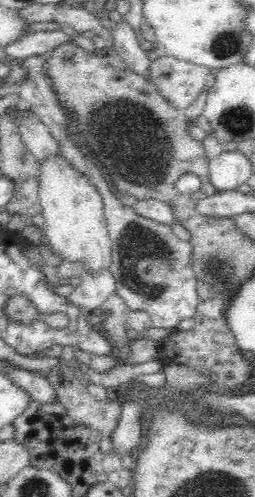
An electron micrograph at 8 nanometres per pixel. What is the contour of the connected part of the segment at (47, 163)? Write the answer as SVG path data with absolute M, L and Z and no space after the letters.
M59 150L57 154L47 154L38 160L38 197L42 206L40 212L44 216L43 233L45 241L52 251L61 255L64 260L87 260L89 270L110 264L110 235L105 218L103 193L96 184L72 164Z

